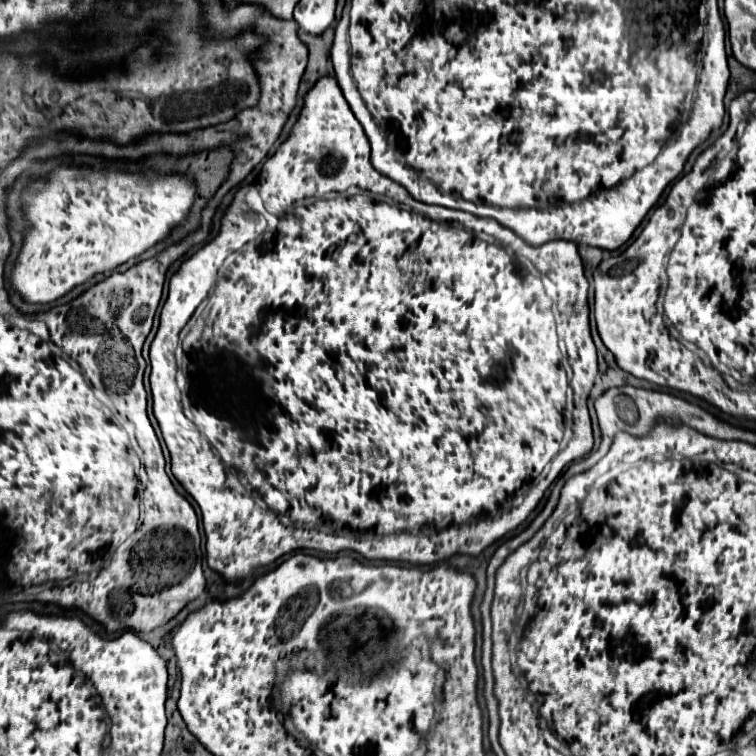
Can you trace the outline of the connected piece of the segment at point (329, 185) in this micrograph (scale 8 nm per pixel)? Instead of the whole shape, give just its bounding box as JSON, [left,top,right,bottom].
[150,77,598,585]

